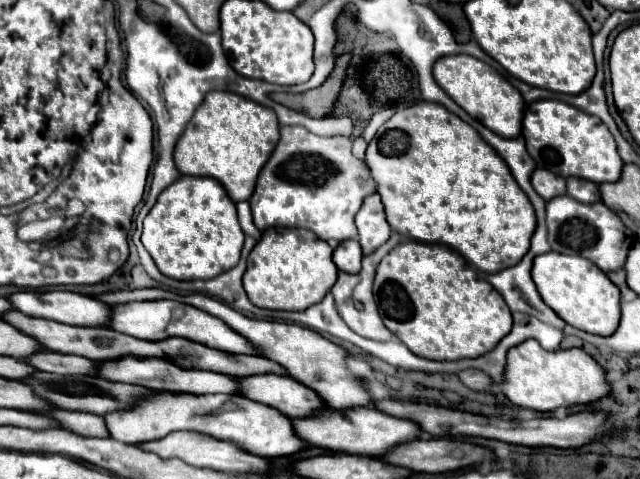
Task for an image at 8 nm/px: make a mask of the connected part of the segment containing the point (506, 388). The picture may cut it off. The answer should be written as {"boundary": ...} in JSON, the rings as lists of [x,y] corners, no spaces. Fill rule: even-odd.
{"boundary":[[[526,340],[508,350],[502,394],[520,408],[558,408],[562,404],[588,404],[610,392],[604,370],[580,348],[546,352],[536,340]]]}

